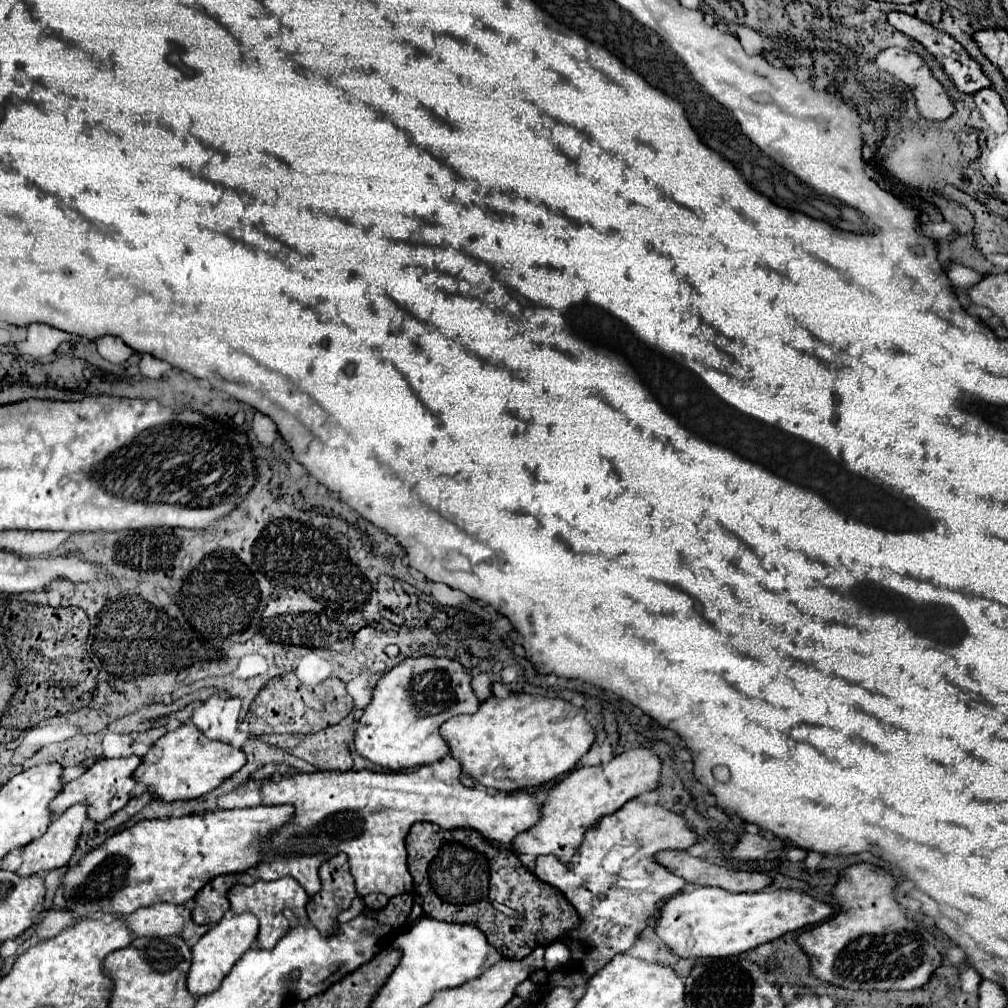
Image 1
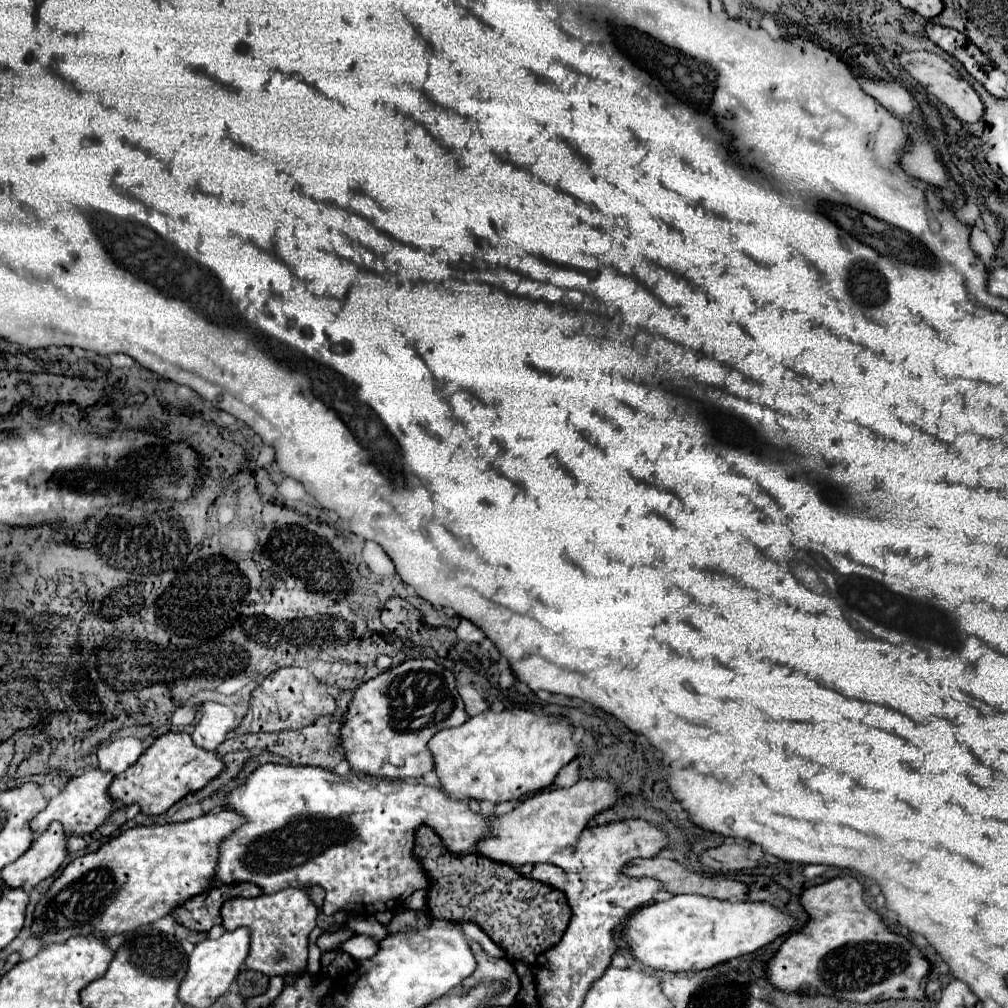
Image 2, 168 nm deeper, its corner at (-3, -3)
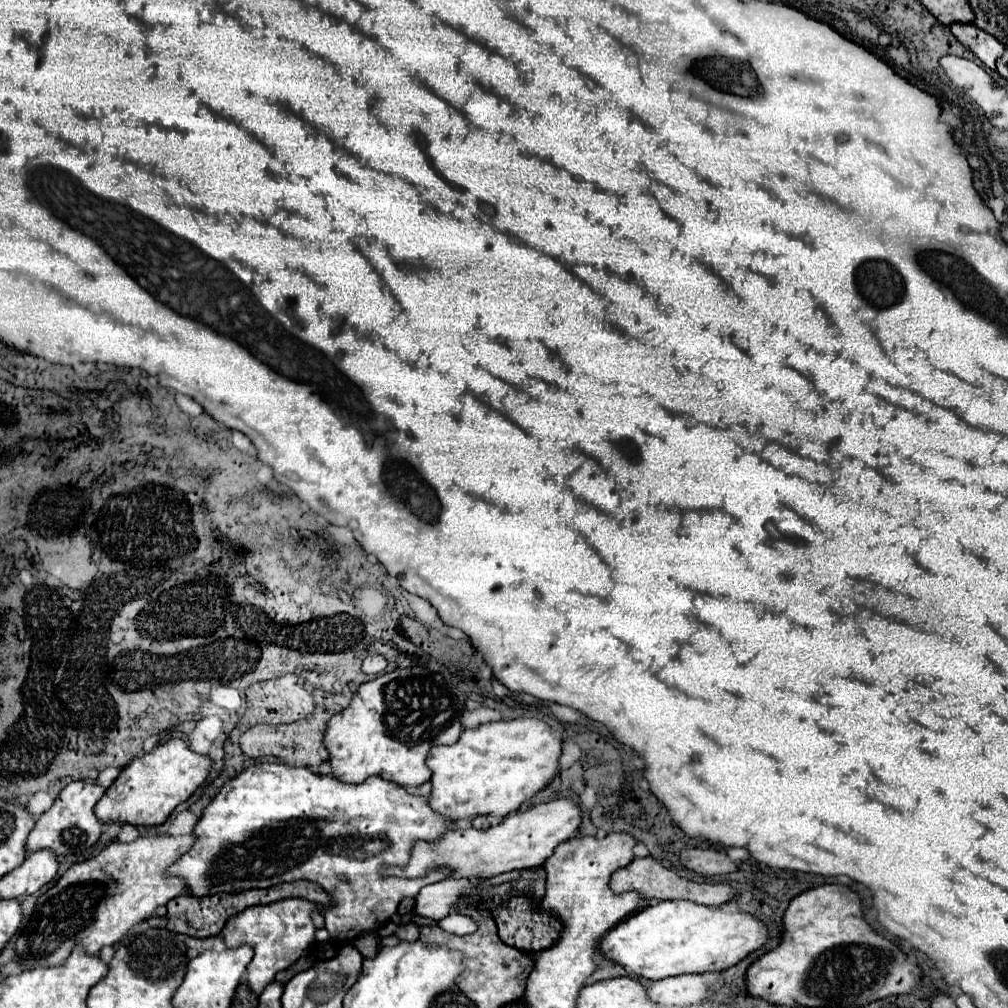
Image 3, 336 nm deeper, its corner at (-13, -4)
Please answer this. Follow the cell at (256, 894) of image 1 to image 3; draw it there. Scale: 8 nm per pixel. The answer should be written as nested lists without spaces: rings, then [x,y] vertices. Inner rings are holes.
[[[282,899],[268,905],[254,905],[226,921],[222,929],[224,941],[228,947],[238,947],[248,943],[254,947],[254,959],[248,965],[248,985],[262,993],[268,983],[274,981],[276,973],[290,969],[302,955],[306,955],[308,947],[314,943],[314,921],[312,911],[316,909],[314,903],[306,899]]]

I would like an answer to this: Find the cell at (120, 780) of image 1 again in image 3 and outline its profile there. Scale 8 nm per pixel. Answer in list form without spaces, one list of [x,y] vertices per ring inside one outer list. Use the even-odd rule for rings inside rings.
[[[92,779],[74,781],[68,787],[64,787],[54,805],[44,815],[38,817],[34,829],[28,835],[26,849],[28,851],[52,849],[56,855],[66,855],[66,853],[82,853],[84,849],[92,847],[100,839],[104,827],[94,813],[94,805],[98,803],[98,799],[102,799],[104,793],[106,789]]]

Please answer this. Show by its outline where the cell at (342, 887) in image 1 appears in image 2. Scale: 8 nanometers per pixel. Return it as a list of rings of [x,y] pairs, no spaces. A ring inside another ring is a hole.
[[[342,928],[342,930],[336,930],[336,932],[332,932],[332,934],[322,934],[322,936],[316,940],[316,944],[318,944],[318,948],[320,948],[322,952],[326,952],[326,950],[338,948],[340,942],[344,942],[344,940],[348,940],[348,938],[352,938],[352,936],[354,936],[352,930]]]

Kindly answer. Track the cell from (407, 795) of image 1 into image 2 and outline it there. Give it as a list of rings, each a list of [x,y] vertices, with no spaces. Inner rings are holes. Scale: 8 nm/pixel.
[[[292,764],[258,766],[244,784],[226,794],[226,808],[244,816],[246,822],[218,846],[218,866],[214,876],[222,884],[252,882],[260,886],[264,894],[272,894],[288,886],[302,888],[318,884],[326,890],[322,906],[326,916],[336,912],[376,914],[392,910],[404,904],[412,892],[428,888],[426,870],[413,855],[416,830],[420,826],[436,830],[444,848],[454,856],[470,854],[476,842],[488,836],[490,826],[490,820],[472,812],[464,800],[454,800],[440,788],[432,788],[422,782],[412,784],[406,780],[384,780],[356,774],[342,778],[322,768]]]

